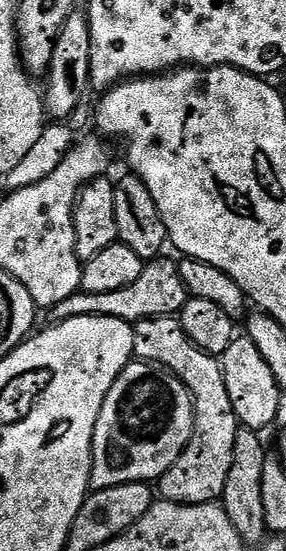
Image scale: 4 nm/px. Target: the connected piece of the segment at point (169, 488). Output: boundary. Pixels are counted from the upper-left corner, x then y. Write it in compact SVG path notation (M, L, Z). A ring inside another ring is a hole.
M178 317L146 318L134 323L134 357L141 362L152 362L172 370L189 388L195 405L195 427L193 436L181 452L181 456L158 479L157 490L169 502L180 502L183 506L200 506L206 502L222 499L225 479L233 465L233 440L241 429L229 400L229 388L225 388L225 376L220 359L214 354L206 354L181 328Z

